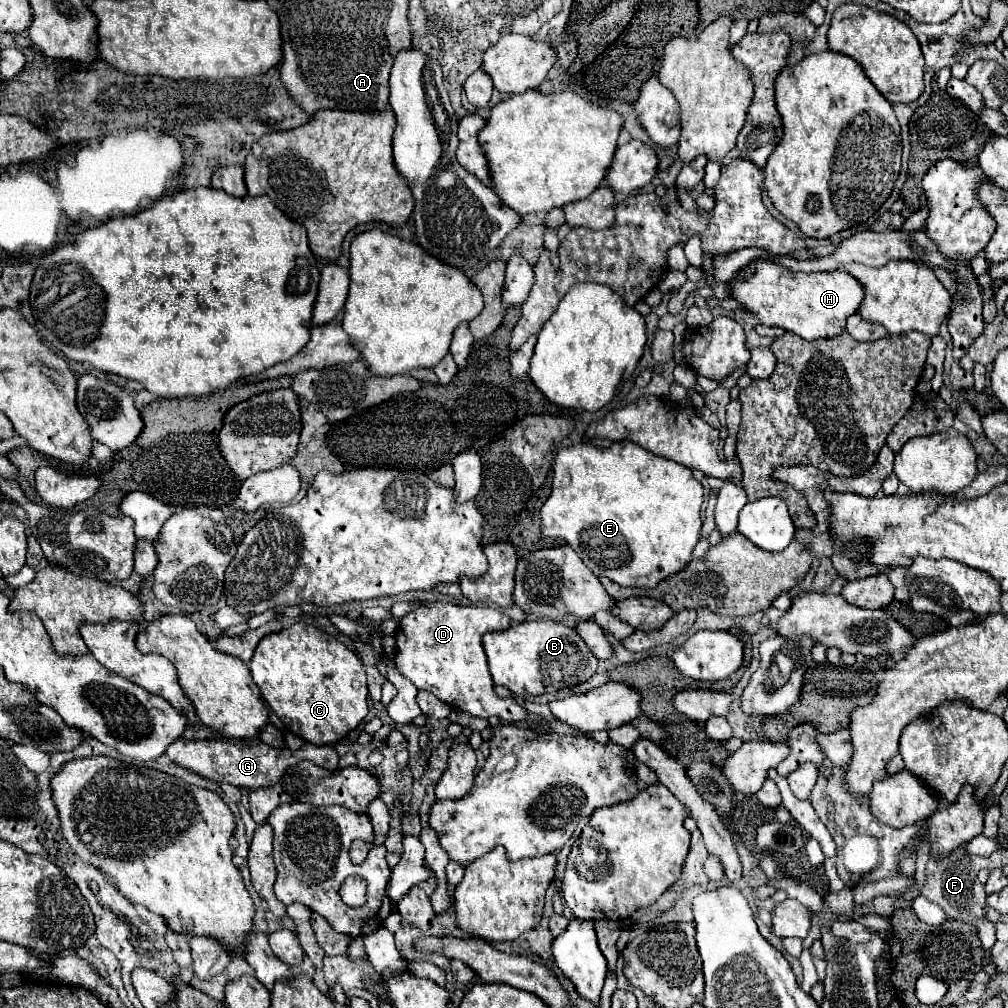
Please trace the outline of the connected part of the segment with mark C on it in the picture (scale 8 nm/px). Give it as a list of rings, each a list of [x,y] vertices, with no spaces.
[[[304,621],[266,635],[254,651],[250,673],[268,707],[302,741],[332,745],[368,715],[366,675],[356,653]]]

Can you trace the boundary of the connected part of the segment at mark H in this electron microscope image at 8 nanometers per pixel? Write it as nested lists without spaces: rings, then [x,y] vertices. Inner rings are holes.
[[[768,261],[740,269],[728,285],[732,297],[736,297],[746,311],[754,313],[760,323],[782,327],[806,341],[842,335],[846,319],[858,311],[864,299],[864,287],[846,271],[794,273]]]

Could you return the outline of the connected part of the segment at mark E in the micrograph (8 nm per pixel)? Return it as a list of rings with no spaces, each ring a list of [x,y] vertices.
[[[618,441],[608,449],[596,449],[590,443],[578,443],[566,449],[560,449],[558,455],[554,457],[554,479],[552,479],[552,493],[546,499],[546,503],[540,509],[540,519],[542,519],[542,535],[546,537],[560,537],[564,539],[578,555],[580,559],[590,567],[592,573],[596,573],[598,577],[604,575],[608,579],[612,579],[614,583],[622,585],[622,587],[656,587],[658,583],[662,583],[666,577],[682,571],[686,567],[686,563],[692,559],[692,549],[694,545],[700,541],[700,529],[702,529],[702,519],[700,519],[700,505],[702,505],[702,485],[694,479],[692,471],[676,461],[658,457],[646,449],[642,449],[636,443],[630,441]]]

